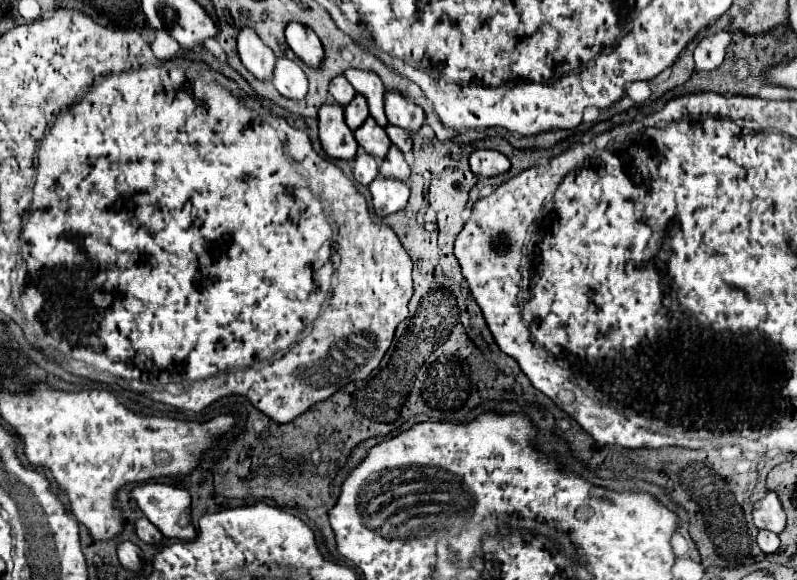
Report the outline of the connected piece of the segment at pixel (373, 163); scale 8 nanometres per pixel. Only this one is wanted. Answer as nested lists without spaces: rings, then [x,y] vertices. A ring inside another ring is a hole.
[[[359,149],[357,157],[353,161],[353,175],[355,175],[357,183],[367,187],[379,175],[379,161],[373,159],[371,155],[365,155],[365,151]]]

